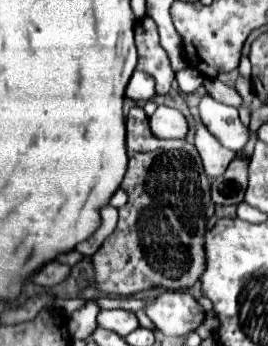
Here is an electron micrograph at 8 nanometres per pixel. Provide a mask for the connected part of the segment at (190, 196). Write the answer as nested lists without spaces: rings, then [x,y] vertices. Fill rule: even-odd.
[[[133,106],[127,116],[127,154],[129,168],[121,188],[129,194],[129,202],[119,208],[119,224],[115,234],[109,236],[93,256],[97,286],[107,294],[119,296],[131,296],[155,286],[165,290],[191,288],[205,270],[203,236],[207,232],[207,220],[215,210],[209,194],[211,180],[203,170],[199,152],[187,140],[161,140],[153,136],[147,114],[143,108]]]

